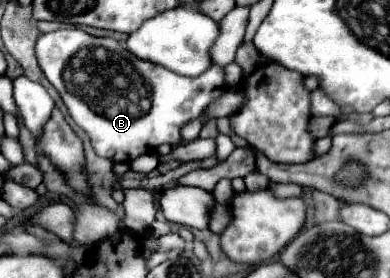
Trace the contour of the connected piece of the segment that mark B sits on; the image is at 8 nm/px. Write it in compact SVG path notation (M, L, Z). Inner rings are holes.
M59 29L41 35L35 45L35 55L41 71L65 101L73 121L89 135L97 155L111 159L113 163L133 161L143 153L155 151L161 143L177 145L181 141L181 125L199 117L203 109L227 89L223 69L217 65L211 65L209 71L199 77L183 77L161 65L137 59L115 39L93 37L81 29Z

